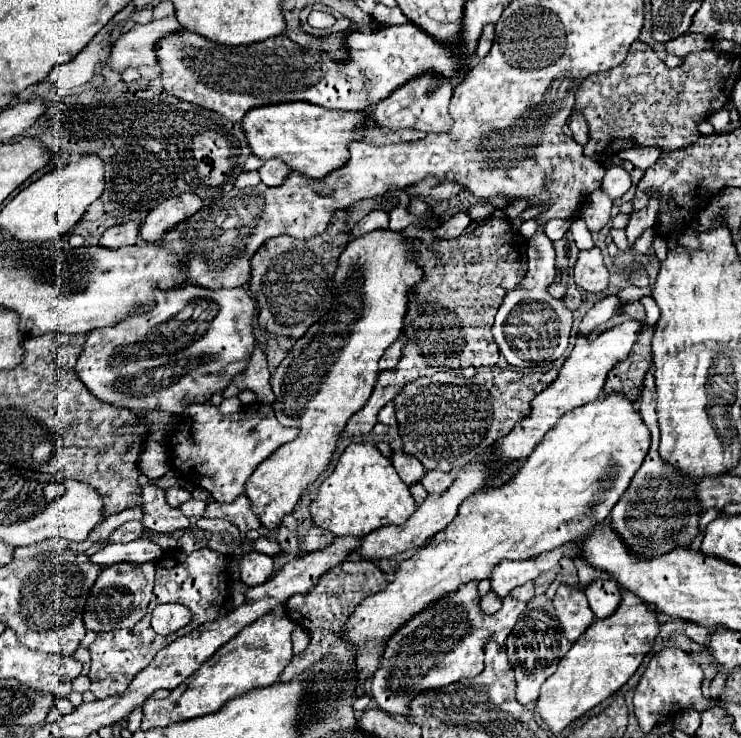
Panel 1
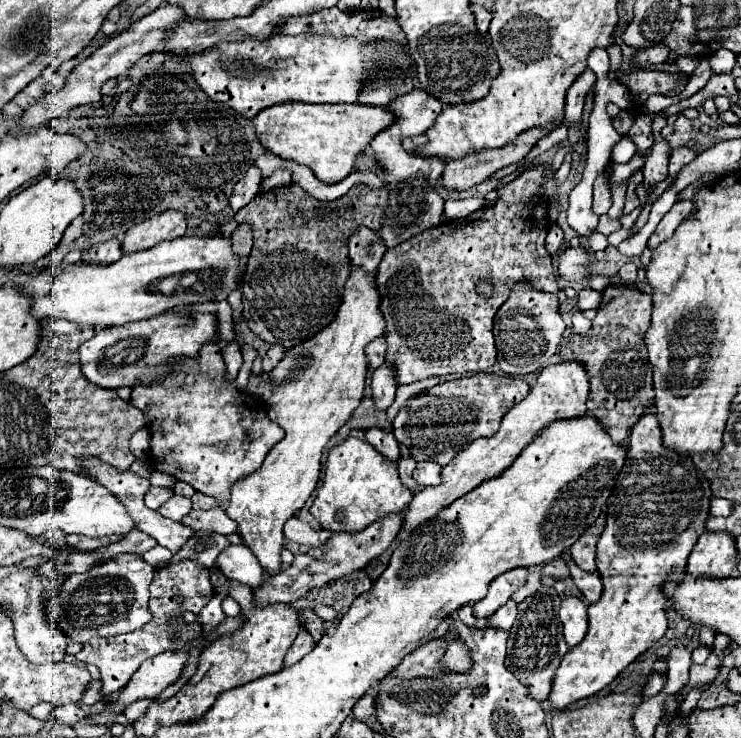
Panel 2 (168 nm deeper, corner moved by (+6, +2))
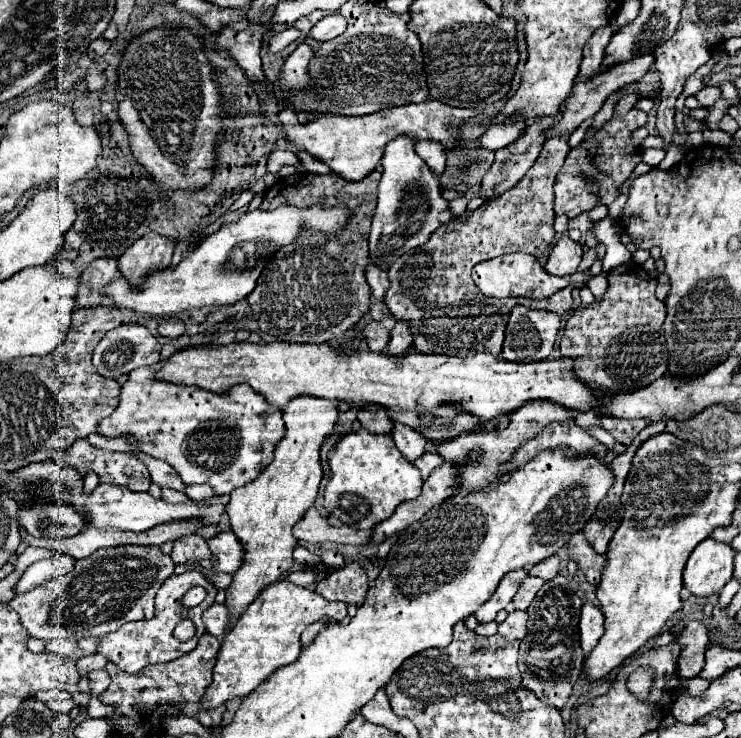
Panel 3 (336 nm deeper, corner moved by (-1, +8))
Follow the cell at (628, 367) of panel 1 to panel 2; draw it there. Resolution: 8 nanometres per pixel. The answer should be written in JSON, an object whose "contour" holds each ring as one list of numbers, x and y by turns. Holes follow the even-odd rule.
{"contour":[[611,283,603,291,603,295,606,296,606,302,598,306,598,314,592,320,592,328,586,334,572,332,560,346,560,356,562,360,580,360,582,366,588,370,588,414,594,416,600,426,604,426,604,430,616,444,626,444,632,426,646,412,646,402,654,400,652,366,648,362,644,342,651,324,653,302,649,294,621,284]]}

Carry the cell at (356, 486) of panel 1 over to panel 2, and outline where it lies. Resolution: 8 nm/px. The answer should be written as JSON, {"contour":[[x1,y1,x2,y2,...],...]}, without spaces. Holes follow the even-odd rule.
{"contour":[[346,438,328,454,324,482,314,498,310,514,320,522,324,530,360,532,388,514,406,510,412,496,414,492,408,490,398,478,396,462,384,458,366,440]]}

